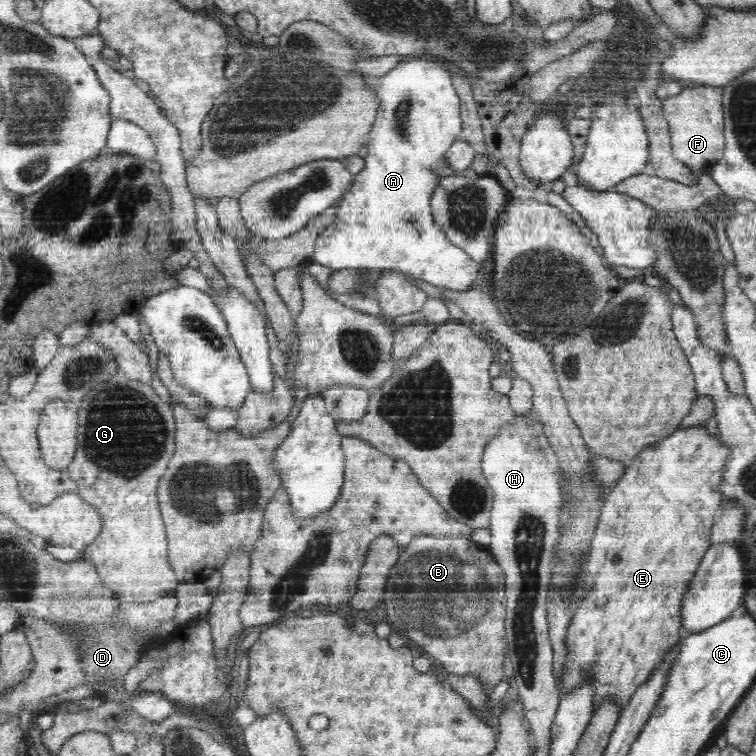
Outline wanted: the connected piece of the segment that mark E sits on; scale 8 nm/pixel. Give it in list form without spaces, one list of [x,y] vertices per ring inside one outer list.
[[[690,426],[690,428],[677,428],[671,436],[656,443],[655,446],[648,447],[643,451],[635,462],[630,464],[624,474],[612,484],[610,492],[605,496],[603,508],[596,527],[594,538],[591,542],[591,551],[584,564],[584,572],[581,576],[581,590],[579,604],[574,613],[571,614],[568,630],[565,636],[566,660],[562,662],[560,670],[556,675],[558,690],[563,694],[572,692],[574,688],[582,686],[586,678],[591,678],[593,682],[593,712],[598,710],[604,702],[615,702],[622,708],[631,702],[632,695],[646,682],[650,682],[651,675],[656,670],[662,670],[662,664],[668,662],[675,644],[680,642],[681,626],[681,597],[688,590],[689,581],[692,580],[704,553],[710,548],[710,531],[714,522],[718,518],[719,512],[723,508],[725,495],[720,490],[723,472],[727,457],[730,456],[730,449],[720,441],[720,437],[710,436],[705,426]]]

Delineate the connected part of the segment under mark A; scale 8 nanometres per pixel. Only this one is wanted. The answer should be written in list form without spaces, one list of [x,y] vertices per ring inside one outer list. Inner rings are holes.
[[[414,60],[410,62],[412,66],[396,66],[379,77],[378,88],[375,90],[375,95],[378,97],[380,104],[377,107],[377,115],[371,131],[367,136],[368,155],[365,159],[365,166],[359,174],[355,176],[355,183],[347,190],[346,194],[336,205],[337,215],[318,236],[315,242],[315,253],[312,261],[328,266],[333,270],[344,269],[371,269],[381,272],[386,269],[396,269],[402,271],[404,274],[411,275],[414,278],[419,278],[432,284],[438,288],[444,288],[446,291],[467,291],[468,288],[480,285],[480,262],[472,259],[470,255],[460,247],[457,247],[451,240],[447,239],[446,233],[442,228],[438,227],[435,223],[429,200],[433,194],[433,189],[436,188],[437,182],[442,178],[436,174],[435,170],[438,168],[448,167],[445,164],[444,155],[446,151],[452,146],[452,143],[457,140],[458,135],[462,130],[462,119],[460,114],[460,99],[458,93],[455,91],[452,76],[448,70],[444,70],[442,66],[426,66],[426,60]]]

